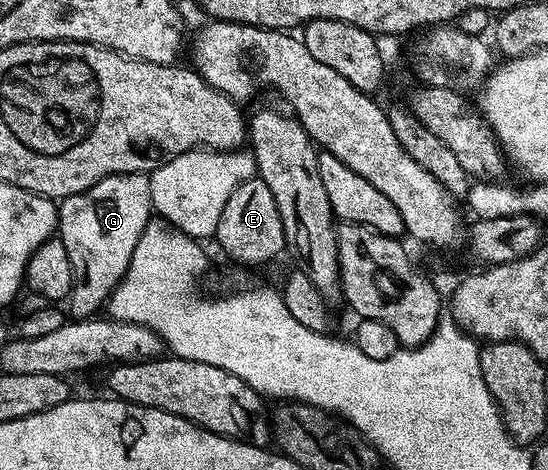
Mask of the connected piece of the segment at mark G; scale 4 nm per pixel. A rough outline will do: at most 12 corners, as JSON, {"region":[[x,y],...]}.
{"region":[[113,173],[58,205],[78,287],[71,320],[105,308],[152,219],[150,179]]}

